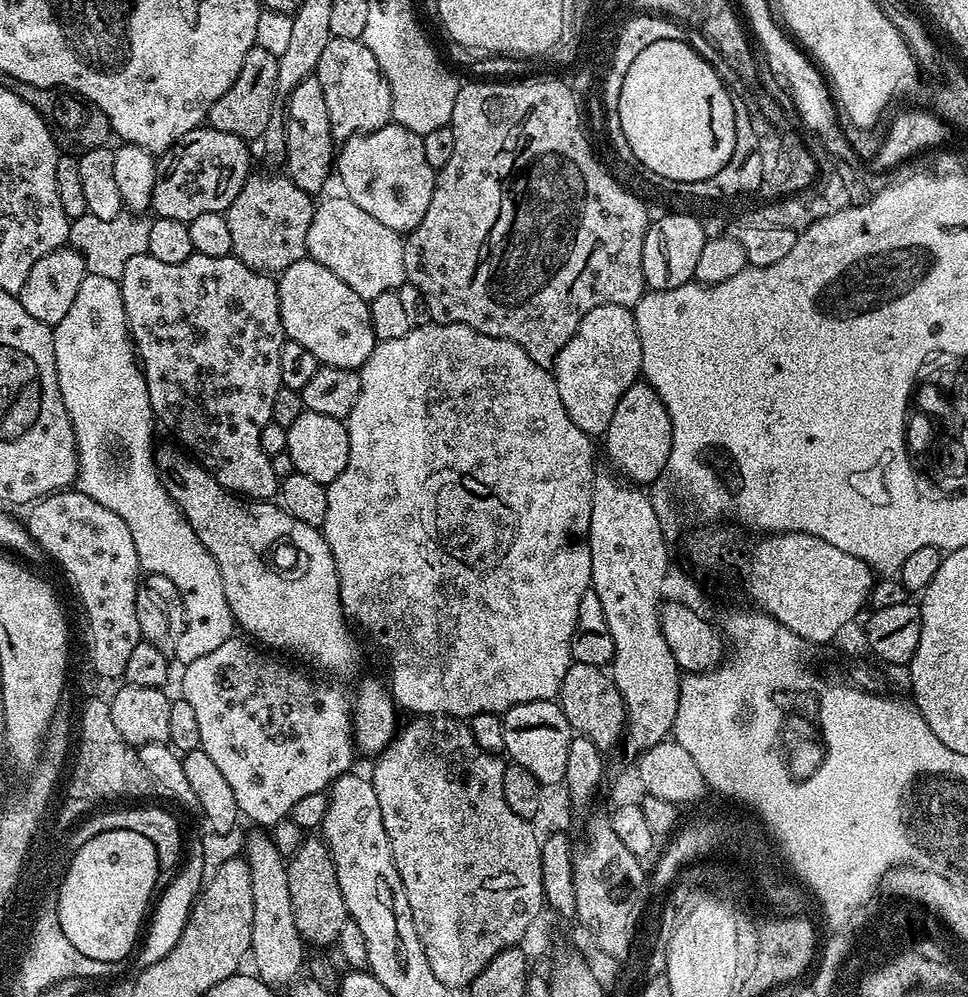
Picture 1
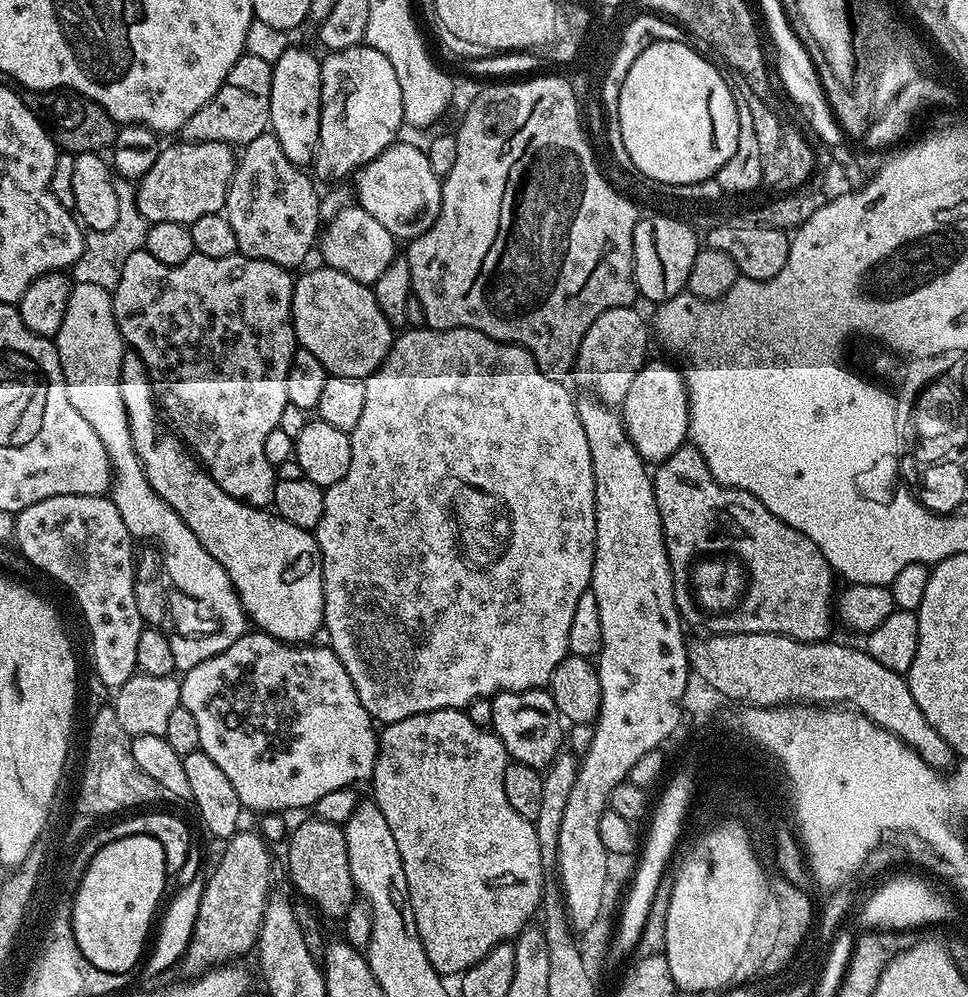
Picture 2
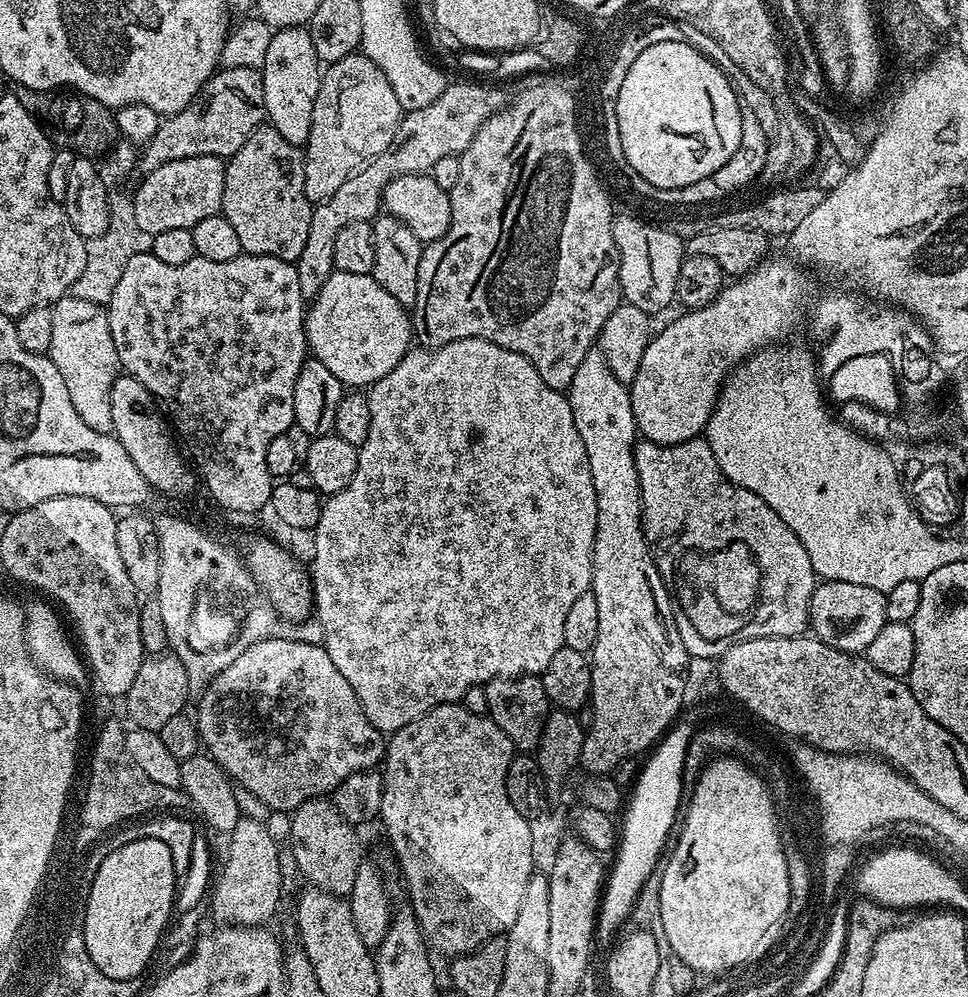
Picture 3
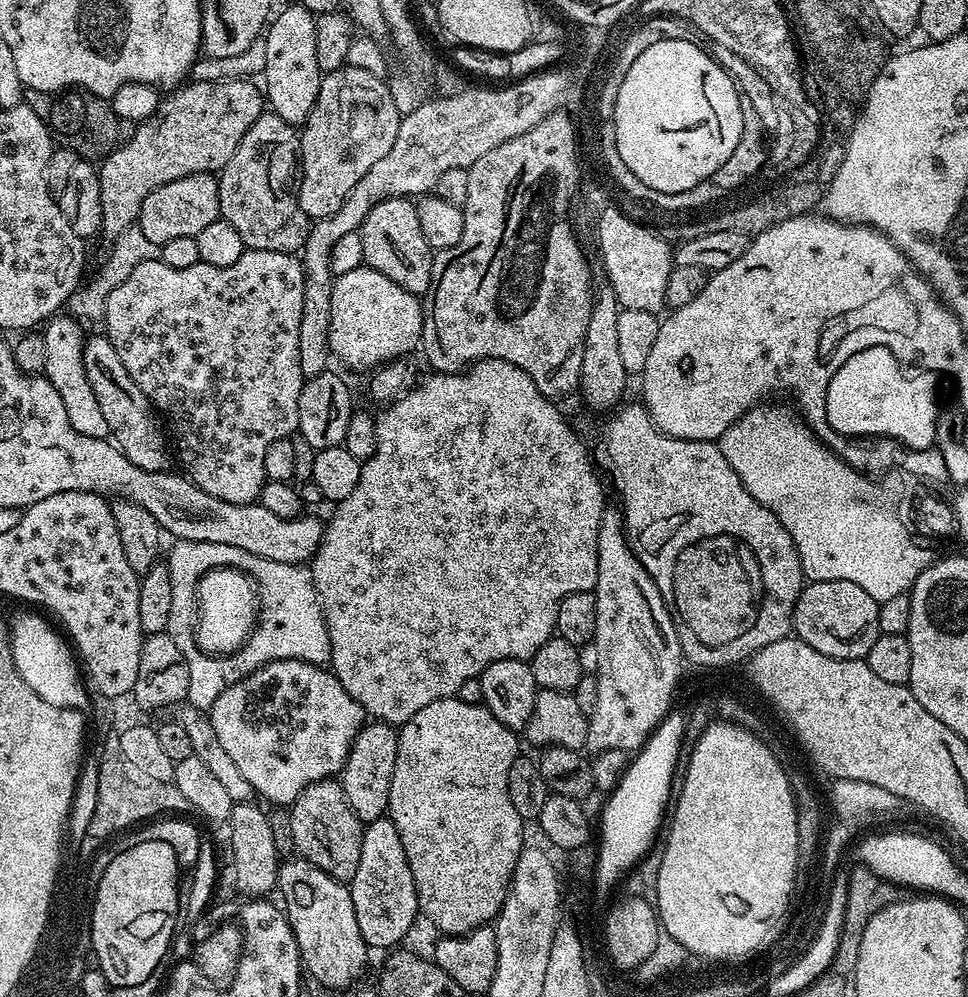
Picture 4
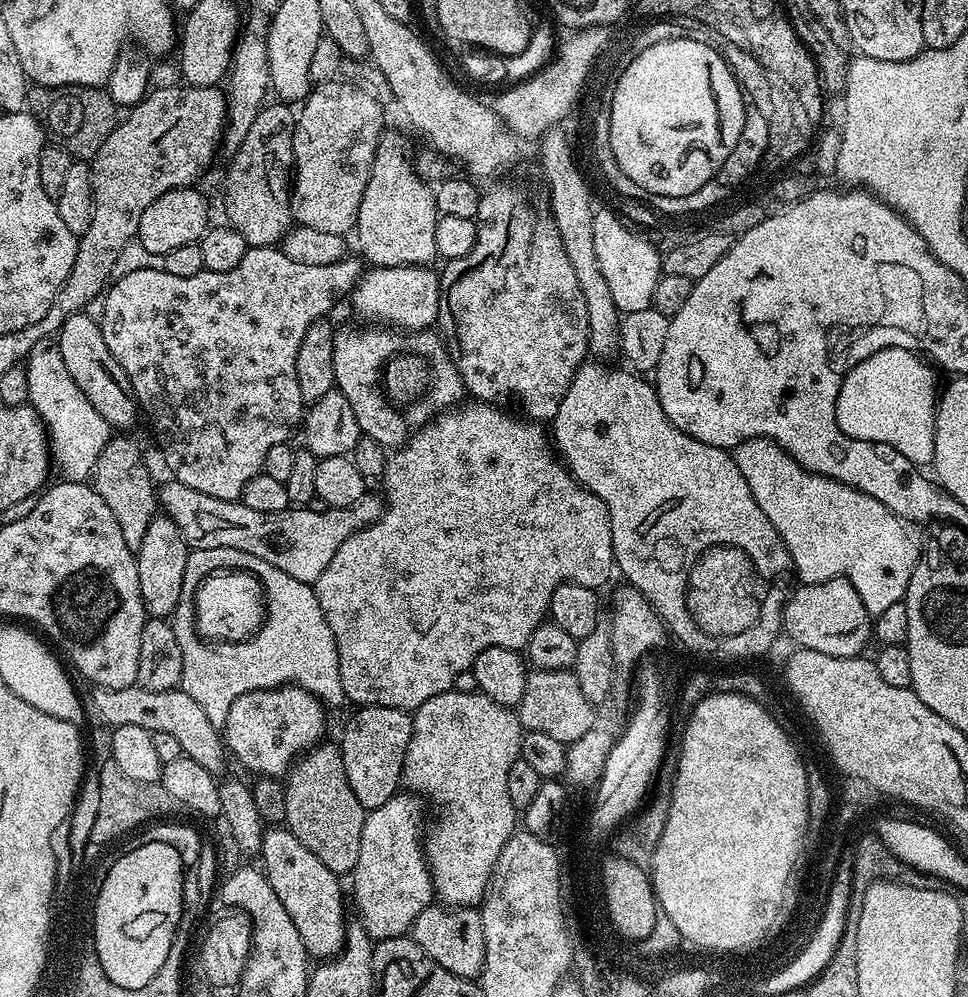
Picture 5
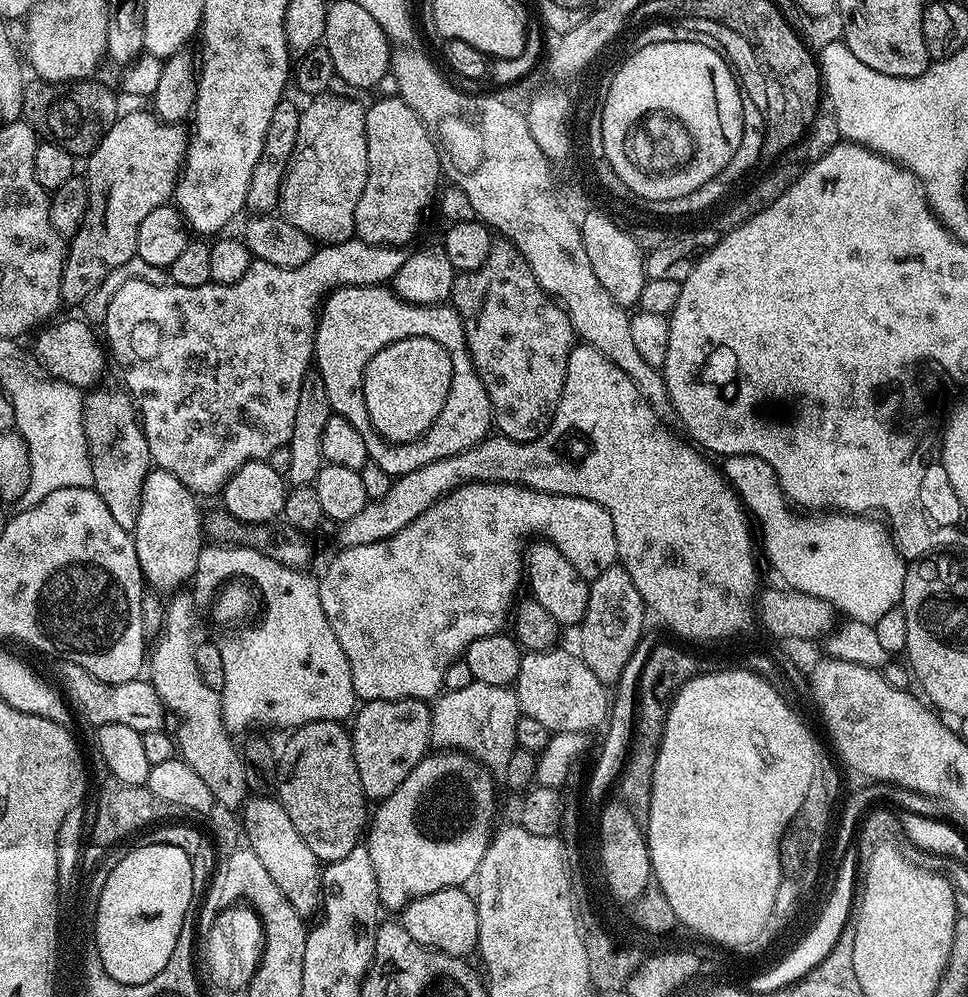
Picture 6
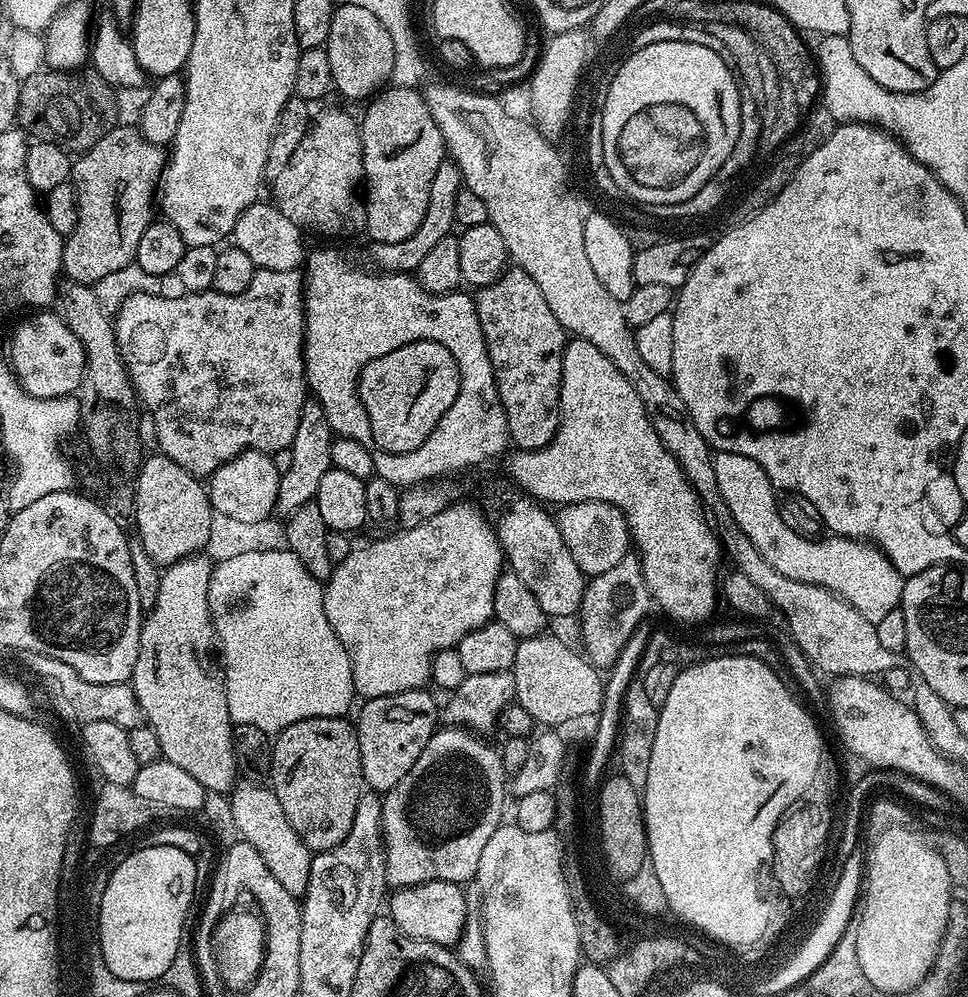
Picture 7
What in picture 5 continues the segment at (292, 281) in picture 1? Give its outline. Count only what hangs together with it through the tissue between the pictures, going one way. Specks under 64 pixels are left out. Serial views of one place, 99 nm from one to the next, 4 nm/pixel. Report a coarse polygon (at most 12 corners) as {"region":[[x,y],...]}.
{"region":[[428,266],[369,267],[350,293],[365,321],[419,334],[440,314]]}

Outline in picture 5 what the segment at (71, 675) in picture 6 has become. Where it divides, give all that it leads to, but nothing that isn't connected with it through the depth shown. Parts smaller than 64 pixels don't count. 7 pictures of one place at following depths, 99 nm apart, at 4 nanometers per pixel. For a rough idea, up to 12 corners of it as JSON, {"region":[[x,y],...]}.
{"region":[[93,687],[93,708],[117,728],[171,734],[213,774],[221,733],[180,689]]}

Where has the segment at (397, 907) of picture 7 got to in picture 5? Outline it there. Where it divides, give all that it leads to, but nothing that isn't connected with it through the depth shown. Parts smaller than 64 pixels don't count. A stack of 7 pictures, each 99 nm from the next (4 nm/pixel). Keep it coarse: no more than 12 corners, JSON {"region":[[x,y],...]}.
{"region":[[428,905],[413,940],[438,966],[476,980],[486,930],[475,907]]}

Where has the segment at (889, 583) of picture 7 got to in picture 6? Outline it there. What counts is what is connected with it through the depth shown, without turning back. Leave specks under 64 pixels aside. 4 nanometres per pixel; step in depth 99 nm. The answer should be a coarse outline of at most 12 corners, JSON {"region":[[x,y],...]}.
{"region":[[774,470],[724,477],[787,587],[875,625],[902,600],[902,553],[868,514],[799,516]]}

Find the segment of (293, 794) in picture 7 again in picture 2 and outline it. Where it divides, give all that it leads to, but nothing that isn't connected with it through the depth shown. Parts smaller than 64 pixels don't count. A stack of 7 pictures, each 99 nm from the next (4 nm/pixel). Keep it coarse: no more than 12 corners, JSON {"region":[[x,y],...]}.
{"region":[[343,827],[291,829],[288,876],[321,917],[358,900]]}

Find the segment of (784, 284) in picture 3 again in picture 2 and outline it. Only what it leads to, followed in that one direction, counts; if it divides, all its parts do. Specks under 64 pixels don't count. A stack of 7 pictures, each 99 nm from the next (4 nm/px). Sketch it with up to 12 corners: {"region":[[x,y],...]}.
{"region":[[645,363],[622,405],[649,465],[688,440],[684,373]]}

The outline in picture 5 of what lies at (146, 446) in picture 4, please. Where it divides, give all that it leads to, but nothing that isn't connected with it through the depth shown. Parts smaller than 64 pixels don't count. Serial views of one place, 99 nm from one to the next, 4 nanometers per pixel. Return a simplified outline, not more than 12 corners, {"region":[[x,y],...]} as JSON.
{"region":[[87,311],[58,333],[62,360],[109,428],[128,430],[136,395]]}

